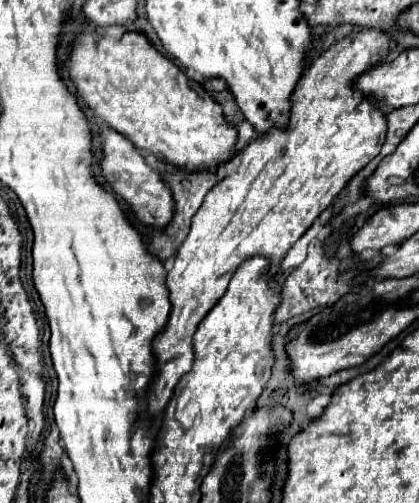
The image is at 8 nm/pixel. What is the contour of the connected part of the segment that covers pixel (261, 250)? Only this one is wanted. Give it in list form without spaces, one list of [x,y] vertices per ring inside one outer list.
[[[376,28],[352,32],[334,46],[330,46],[320,58],[312,62],[306,76],[298,82],[292,94],[288,128],[286,130],[274,128],[264,138],[256,138],[252,144],[248,144],[242,150],[242,160],[238,170],[226,176],[222,182],[218,182],[204,198],[200,210],[192,218],[190,234],[178,248],[174,266],[166,278],[172,312],[164,328],[164,334],[158,334],[154,340],[158,374],[148,392],[148,412],[154,418],[166,408],[176,384],[184,374],[188,374],[188,368],[192,368],[192,358],[194,358],[192,336],[202,318],[224,296],[236,268],[250,256],[266,256],[272,260],[272,266],[280,266],[282,258],[292,248],[292,244],[334,202],[334,198],[344,190],[348,180],[380,154],[388,130],[386,114],[382,112],[380,106],[366,100],[366,96],[354,88],[354,82],[374,64],[388,60],[390,46],[392,46],[390,32]]]

